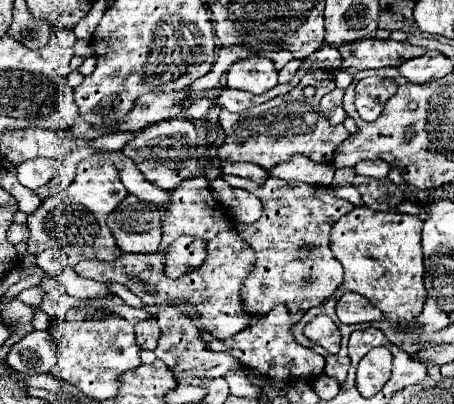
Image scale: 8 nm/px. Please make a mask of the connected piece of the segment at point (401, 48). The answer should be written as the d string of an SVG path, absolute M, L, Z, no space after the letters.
M366 38L366 40L356 40L352 44L340 44L338 52L340 56L344 56L344 68L364 70L364 68L398 66L408 58L424 56L426 48L412 46L408 42Z

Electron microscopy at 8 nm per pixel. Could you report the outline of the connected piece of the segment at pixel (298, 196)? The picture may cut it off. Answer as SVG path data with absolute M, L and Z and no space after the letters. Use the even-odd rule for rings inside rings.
M224 176L224 180L234 188L252 192L264 206L264 214L256 224L236 224L240 236L256 252L254 272L242 286L246 310L266 316L276 304L282 302L288 306L292 320L298 322L308 308L324 302L342 282L342 264L332 256L328 240L332 226L354 206L350 206L348 200L336 198L326 186L286 182L272 176L268 176L264 184L240 176ZM302 246L312 246L312 254L300 258L296 252Z

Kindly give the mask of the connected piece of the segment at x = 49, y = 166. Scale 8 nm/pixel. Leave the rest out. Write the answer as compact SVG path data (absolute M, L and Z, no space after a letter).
M36 158L36 160L26 160L24 164L16 166L16 176L22 186L36 190L36 188L48 184L56 176L58 170L60 170L60 160Z

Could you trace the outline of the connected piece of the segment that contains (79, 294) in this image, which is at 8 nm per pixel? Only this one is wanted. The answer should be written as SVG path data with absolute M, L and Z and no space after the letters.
M66 266L58 280L64 284L64 288L68 290L70 296L76 296L76 298L94 298L94 296L106 296L110 294L108 286L102 284L102 282L94 282L94 280L86 280L82 276L78 276L70 266Z

